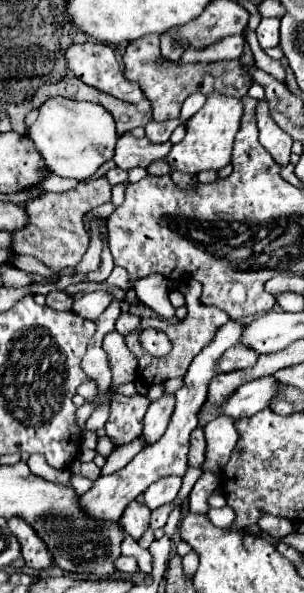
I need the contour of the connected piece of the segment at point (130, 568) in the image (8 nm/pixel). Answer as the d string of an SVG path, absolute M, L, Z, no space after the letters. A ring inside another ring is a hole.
M120 556L116 560L116 568L120 572L126 572L126 574L136 574L140 568L138 568L138 562L134 558L128 558L128 556Z

